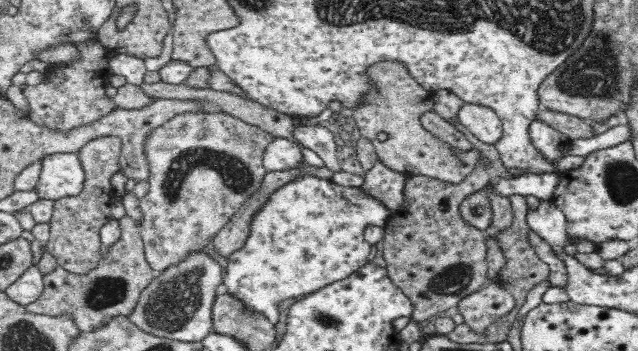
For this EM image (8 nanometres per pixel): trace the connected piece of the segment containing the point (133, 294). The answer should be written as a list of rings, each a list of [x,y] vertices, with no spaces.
[[[126,215],[119,220],[119,225],[119,240],[90,272],[76,275],[58,266],[50,274],[43,275],[43,292],[36,302],[25,306],[26,313],[47,316],[71,314],[81,332],[94,332],[134,312],[142,291],[154,280],[156,272],[146,260],[137,221]]]

